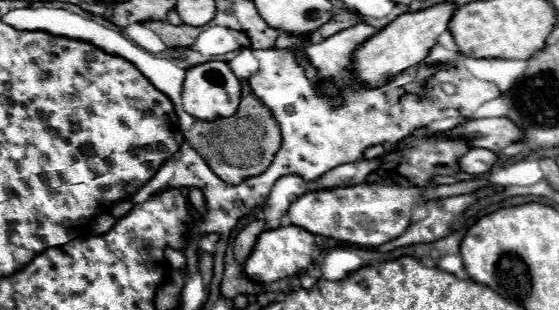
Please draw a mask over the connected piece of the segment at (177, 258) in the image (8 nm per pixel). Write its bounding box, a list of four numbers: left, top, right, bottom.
[164,248,186,272]

